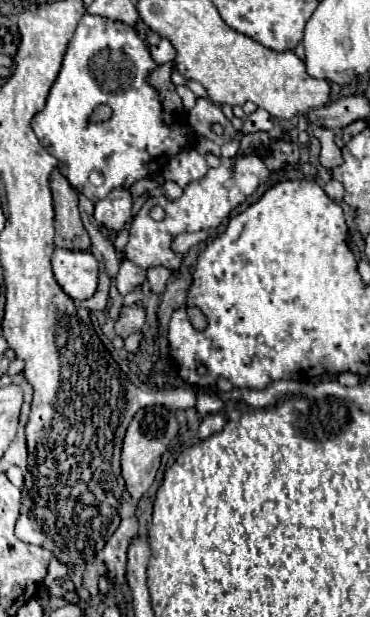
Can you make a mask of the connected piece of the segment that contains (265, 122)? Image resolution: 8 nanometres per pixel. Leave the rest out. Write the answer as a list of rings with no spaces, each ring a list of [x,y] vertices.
[[[256,109],[252,115],[248,115],[244,119],[244,129],[242,133],[256,133],[256,131],[270,131],[274,127],[274,119],[268,111],[264,109]]]

